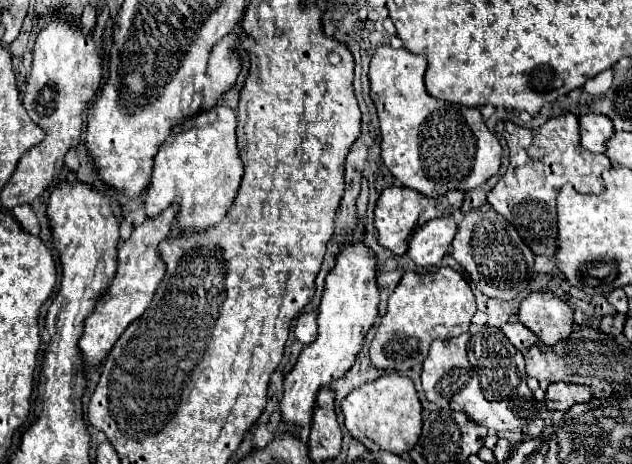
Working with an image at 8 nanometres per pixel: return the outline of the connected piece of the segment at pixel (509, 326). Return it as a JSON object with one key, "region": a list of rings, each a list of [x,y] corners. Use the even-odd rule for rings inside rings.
{"region":[[[507,322],[507,324],[503,324],[503,334],[509,338],[509,342],[517,348],[517,350],[521,350],[523,354],[525,354],[525,350],[529,350],[533,344],[537,344],[539,342],[539,338],[527,328],[527,326],[523,326],[521,322]]]}

